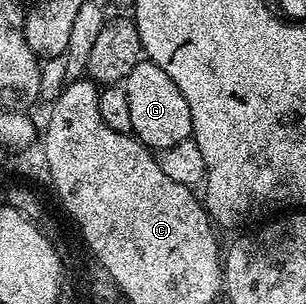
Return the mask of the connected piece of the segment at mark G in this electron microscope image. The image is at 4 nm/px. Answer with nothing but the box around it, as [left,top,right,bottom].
[125,60,191,152]

